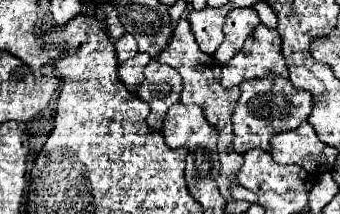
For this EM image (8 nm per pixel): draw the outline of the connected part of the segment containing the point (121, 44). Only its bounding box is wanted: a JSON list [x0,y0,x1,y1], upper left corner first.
[115,34,137,62]

